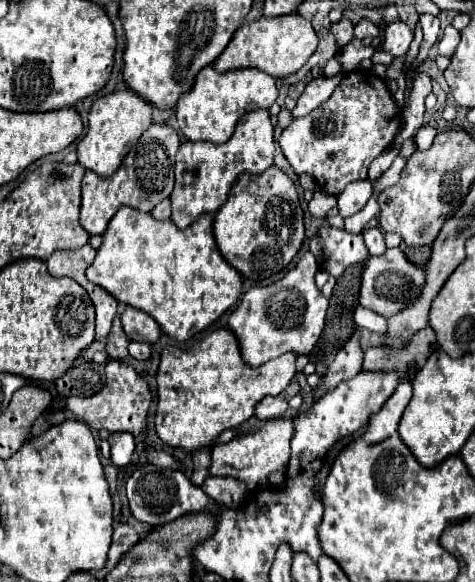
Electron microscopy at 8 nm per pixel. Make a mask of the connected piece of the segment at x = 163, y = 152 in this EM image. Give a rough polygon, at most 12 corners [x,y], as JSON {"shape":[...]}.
{"shape":[[151,124],[109,178],[85,170],[81,222],[171,196],[179,134]]}

